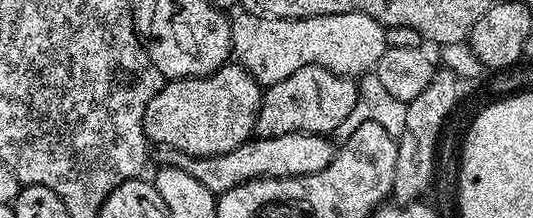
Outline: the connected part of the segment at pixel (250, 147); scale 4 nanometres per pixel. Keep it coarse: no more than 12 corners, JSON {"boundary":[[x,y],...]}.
{"boundary":[[329,135],[254,137],[222,155],[163,147],[213,195],[252,179],[286,179],[331,165]]}

